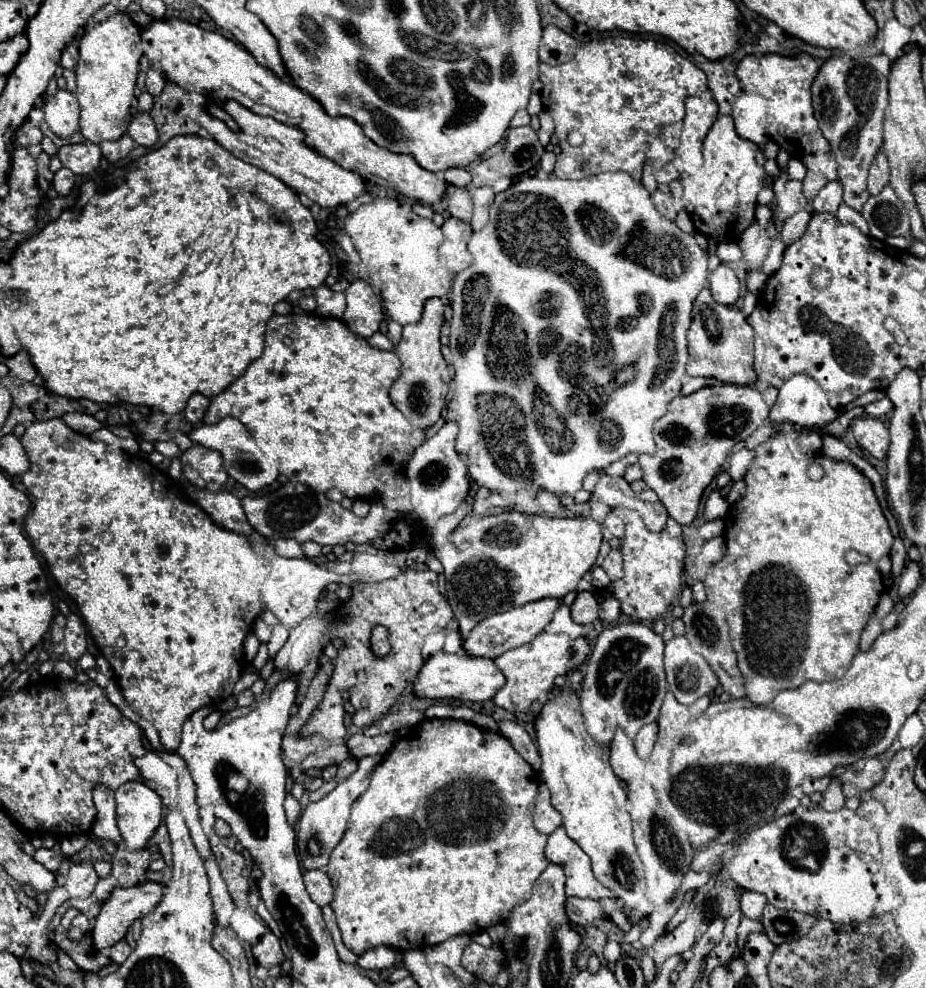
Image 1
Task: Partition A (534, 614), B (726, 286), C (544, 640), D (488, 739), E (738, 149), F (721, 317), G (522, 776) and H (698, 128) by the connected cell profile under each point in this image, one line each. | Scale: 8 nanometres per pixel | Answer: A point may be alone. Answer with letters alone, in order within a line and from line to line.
A
B
C
D G
E
F
H

